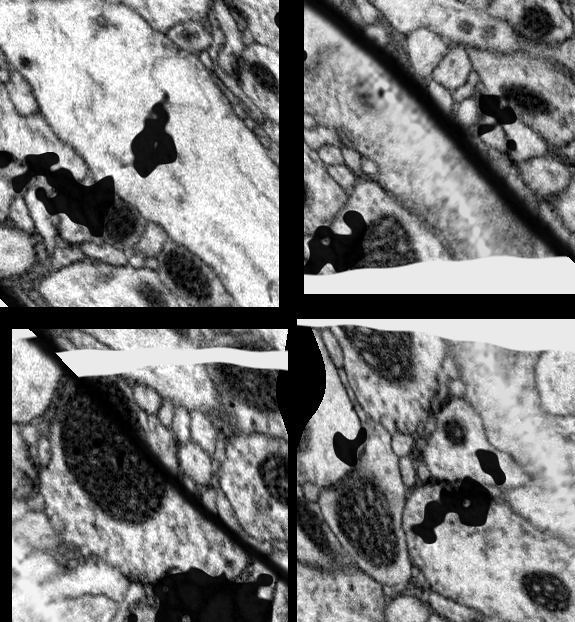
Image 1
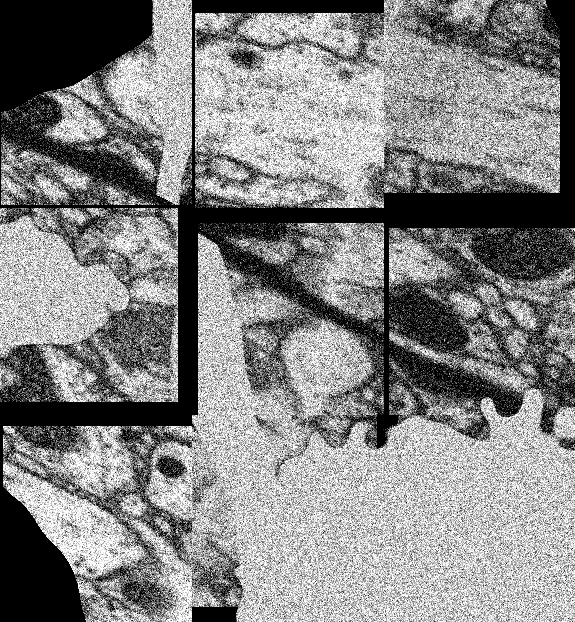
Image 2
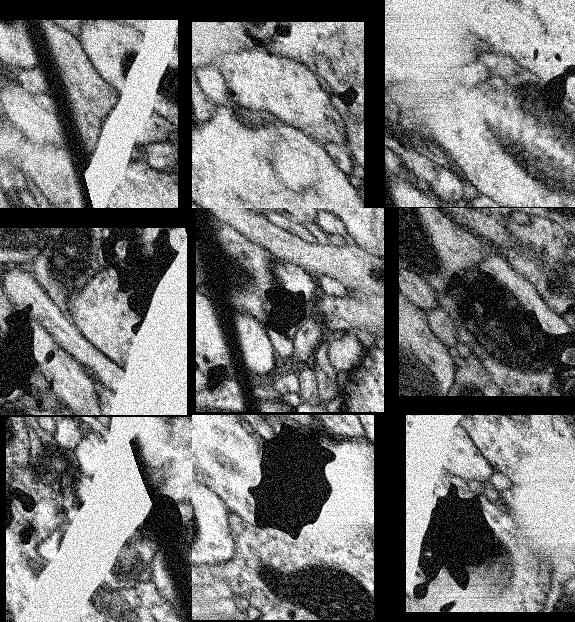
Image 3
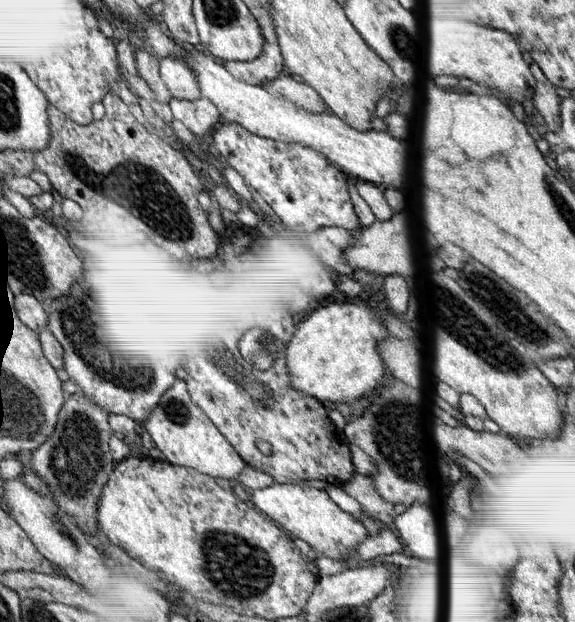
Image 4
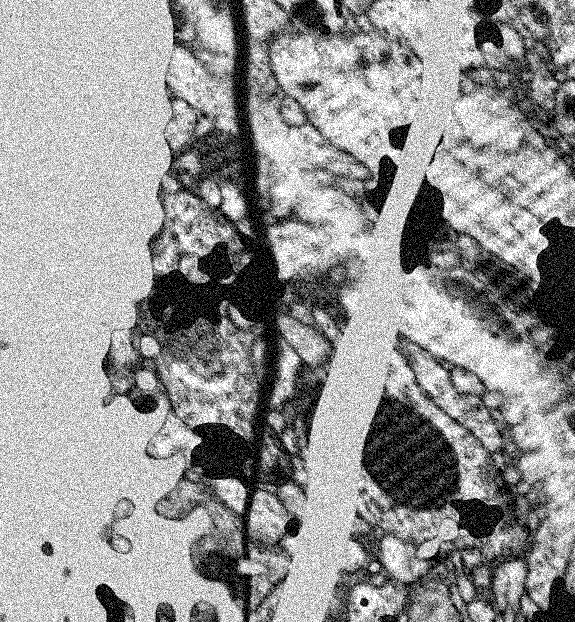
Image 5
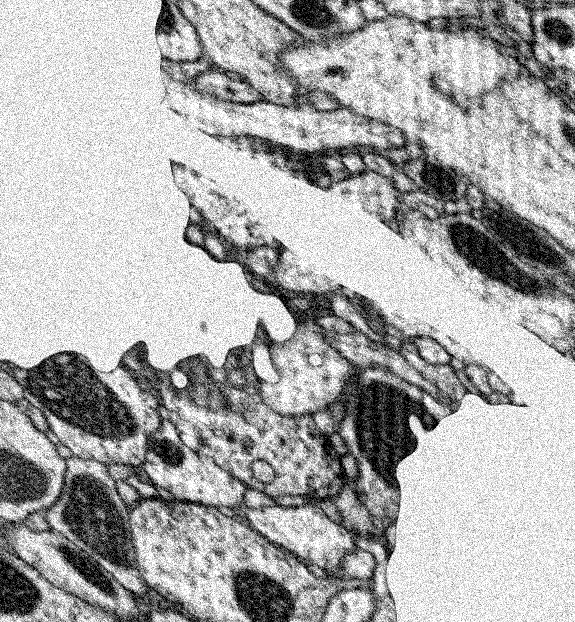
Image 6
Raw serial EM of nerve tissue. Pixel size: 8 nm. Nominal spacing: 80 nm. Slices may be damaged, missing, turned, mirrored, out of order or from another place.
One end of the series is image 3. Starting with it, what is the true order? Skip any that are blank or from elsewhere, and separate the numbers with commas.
3, 4, 6, 5, 1, 2

